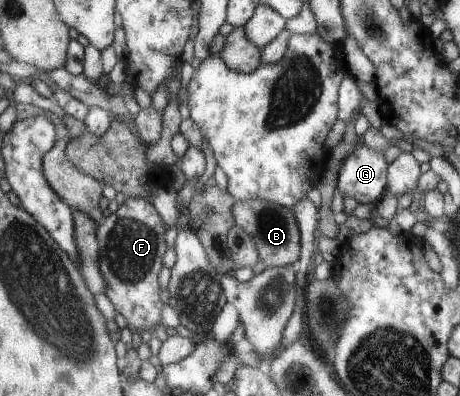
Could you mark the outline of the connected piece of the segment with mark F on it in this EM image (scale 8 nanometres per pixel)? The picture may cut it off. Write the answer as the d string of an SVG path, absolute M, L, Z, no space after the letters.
M140 197L126 198L122 205L114 213L108 215L102 225L98 225L97 243L100 247L100 269L102 278L105 279L107 288L103 293L106 295L116 313L120 314L128 323L127 328L130 331L148 329L152 333L152 325L160 324L160 287L158 287L158 271L162 269L162 253L166 251L164 243L164 222L157 210Z

